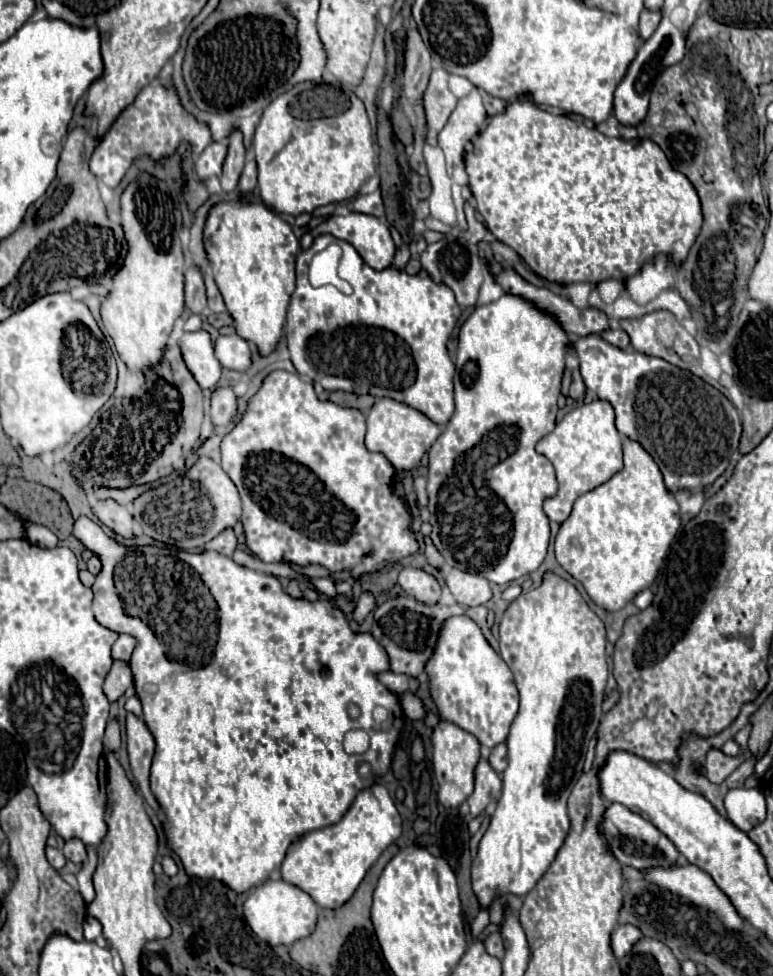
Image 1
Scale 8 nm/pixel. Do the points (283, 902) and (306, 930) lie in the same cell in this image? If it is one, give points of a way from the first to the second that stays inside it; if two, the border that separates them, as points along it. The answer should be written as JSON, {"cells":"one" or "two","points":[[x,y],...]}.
{"cells":"one","points":[[289,918]]}

